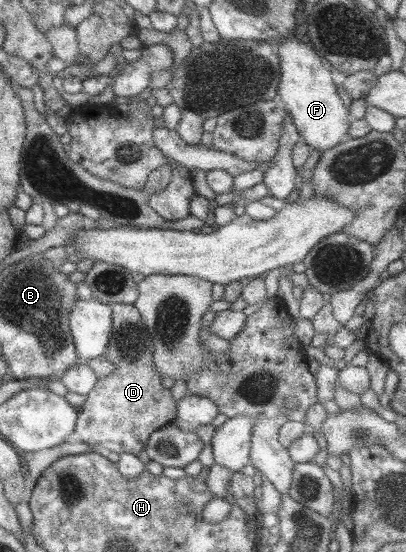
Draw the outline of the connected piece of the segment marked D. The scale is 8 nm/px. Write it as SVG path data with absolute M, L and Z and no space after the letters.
M112 303L109 306L112 310L112 331L103 357L112 362L116 369L110 375L99 378L94 388L86 395L84 404L78 408L75 431L80 435L80 442L92 446L92 451L95 453L126 452L138 455L145 449L150 434L175 423L177 404L170 389L162 385L160 373L154 367L152 339L149 330L142 322L141 314L133 304Z

